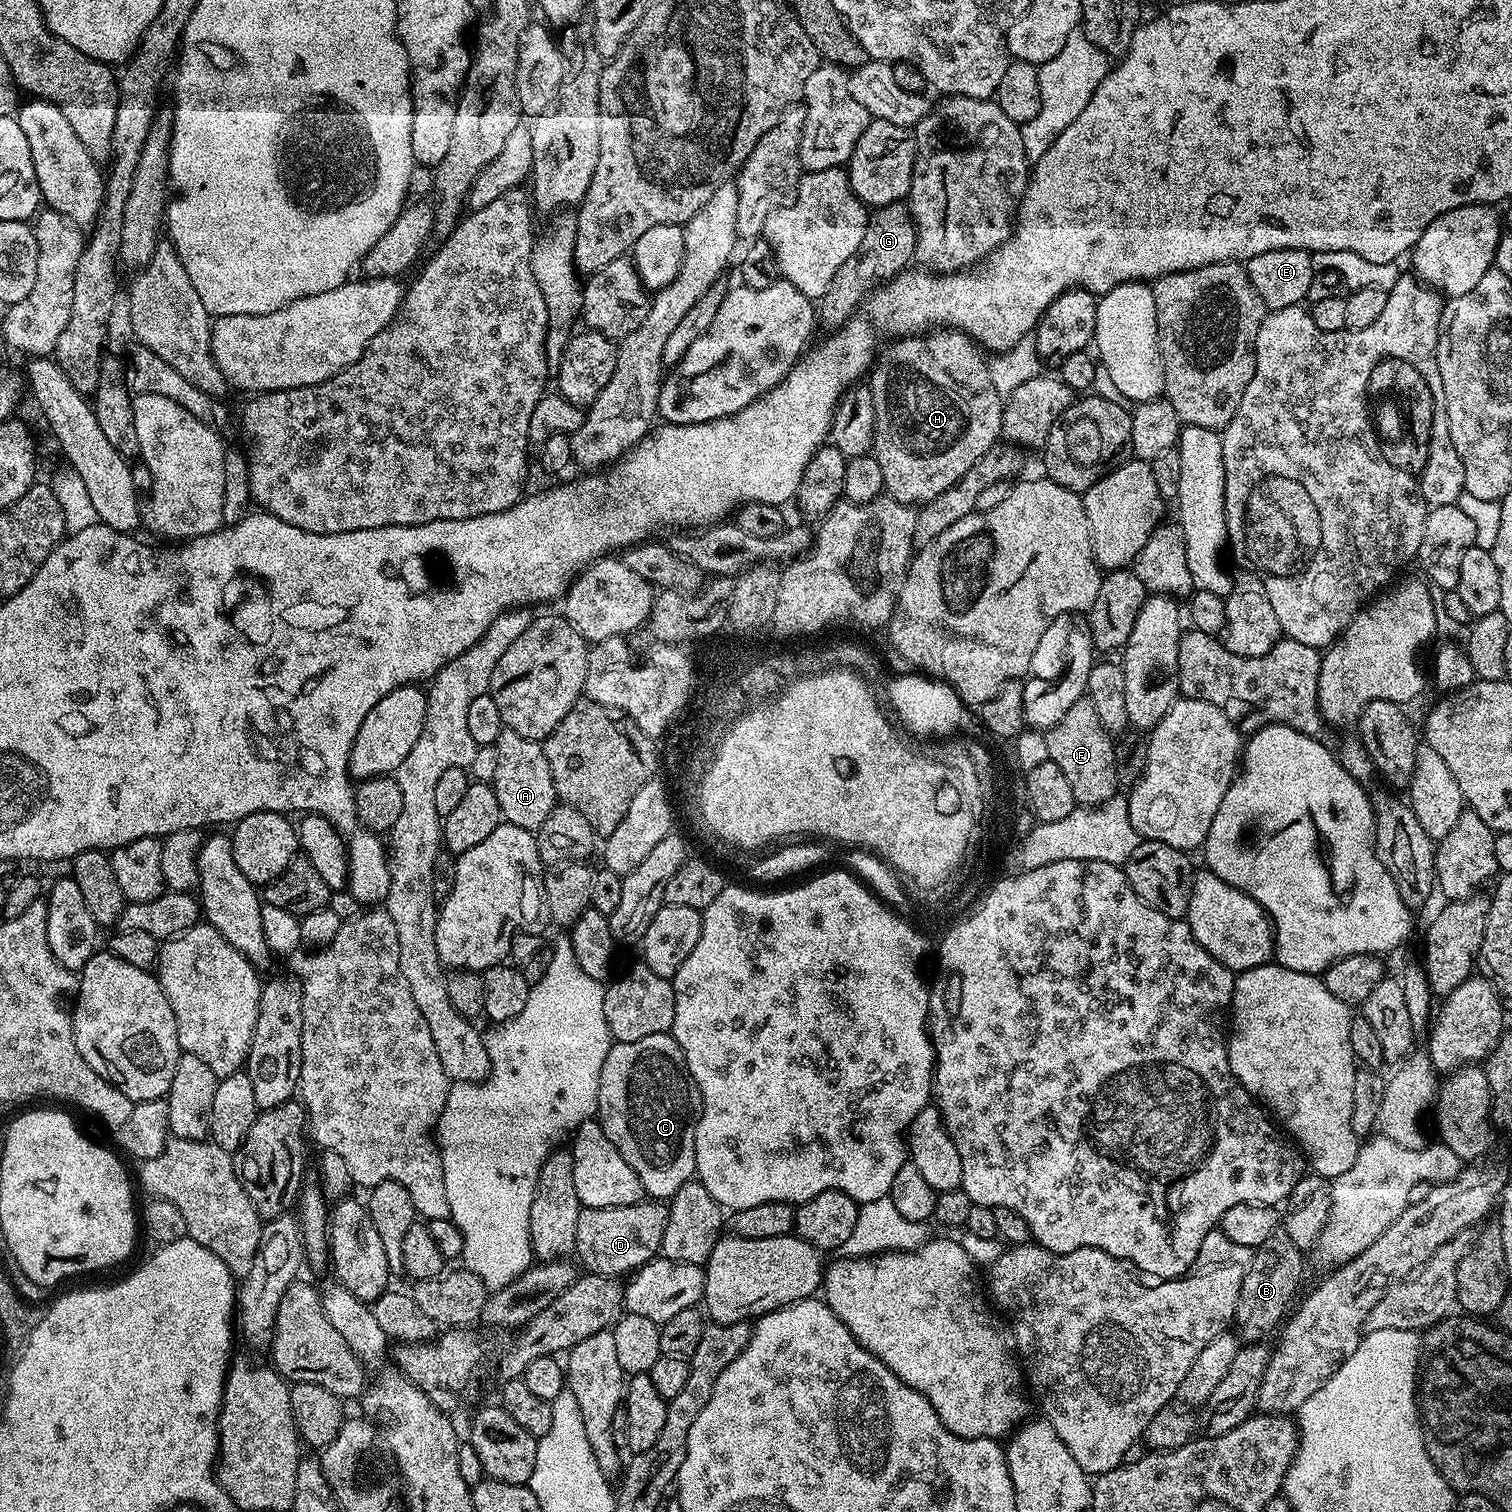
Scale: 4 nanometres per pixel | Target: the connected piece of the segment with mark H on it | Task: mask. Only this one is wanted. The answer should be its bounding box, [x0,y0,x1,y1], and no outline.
[870,327,1004,506]

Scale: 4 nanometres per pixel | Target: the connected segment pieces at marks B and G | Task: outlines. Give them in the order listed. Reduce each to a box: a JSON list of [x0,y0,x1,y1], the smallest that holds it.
[[1234,1230,1305,1341],[818,203,916,330]]

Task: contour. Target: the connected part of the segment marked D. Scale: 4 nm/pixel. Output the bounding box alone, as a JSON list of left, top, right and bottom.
[575,1198,667,1277]

